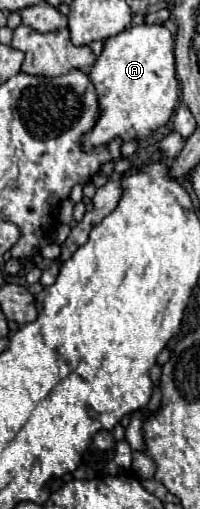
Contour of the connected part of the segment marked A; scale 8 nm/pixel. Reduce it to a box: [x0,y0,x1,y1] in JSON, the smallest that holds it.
[81,26,179,150]

